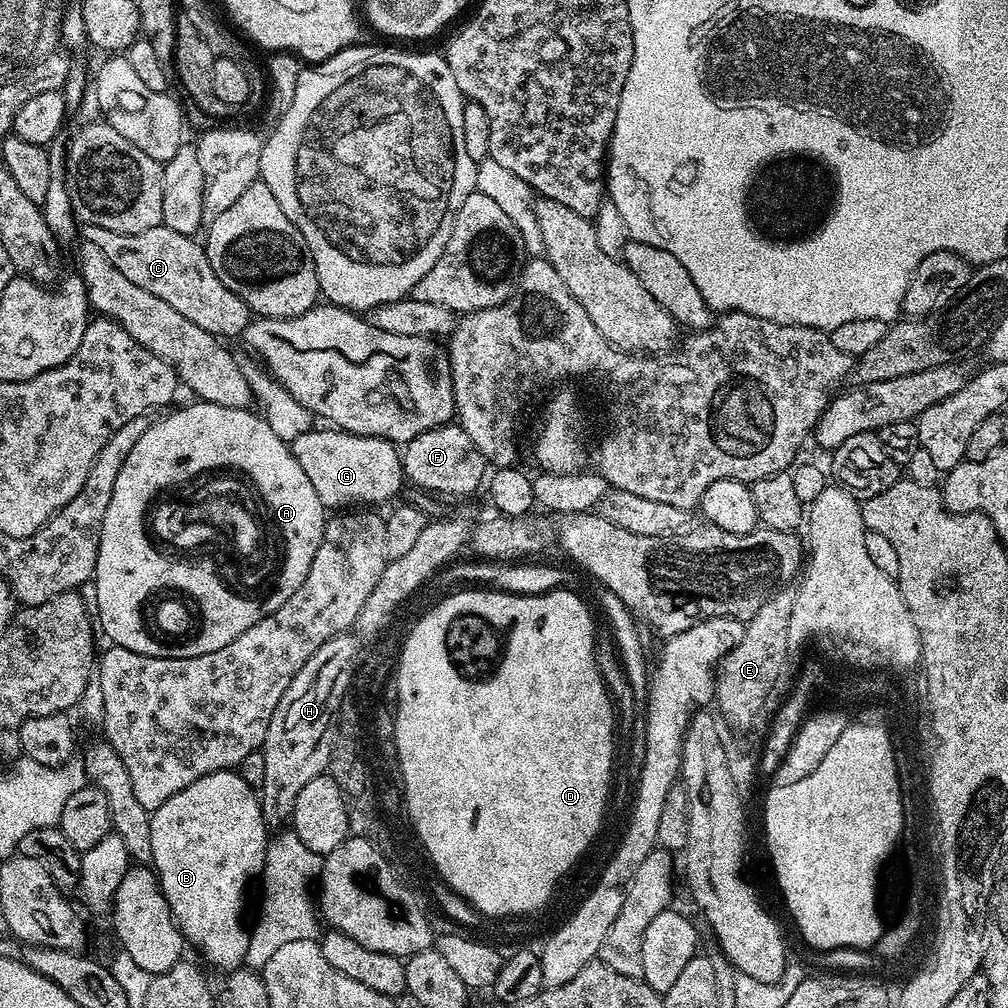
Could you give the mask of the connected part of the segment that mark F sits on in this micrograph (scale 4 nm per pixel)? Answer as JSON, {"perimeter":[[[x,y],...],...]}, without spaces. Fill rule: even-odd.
{"perimeter":[[[456,422],[426,430],[426,434],[418,434],[418,438],[409,440],[402,448],[402,463],[403,475],[409,485],[417,484],[420,490],[437,497],[468,496],[486,480],[484,455],[474,442],[470,442],[470,434],[466,434],[466,430],[462,430]]]}

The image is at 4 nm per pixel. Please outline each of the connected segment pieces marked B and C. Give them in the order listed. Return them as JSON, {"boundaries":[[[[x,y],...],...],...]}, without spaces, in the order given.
{"boundaries":[[[[236,770],[206,774],[202,778],[198,778],[198,782],[190,782],[190,786],[186,786],[186,790],[178,790],[178,794],[174,794],[174,798],[166,798],[166,802],[162,802],[162,806],[158,806],[158,810],[154,810],[150,814],[151,867],[155,871],[157,880],[160,881],[162,894],[170,906],[172,915],[176,917],[176,924],[180,928],[180,933],[184,935],[185,941],[191,947],[193,944],[216,968],[236,970],[244,964],[250,929],[249,921],[244,921],[244,907],[248,904],[248,887],[251,886],[252,879],[257,879],[261,875],[264,868],[264,856],[267,853],[269,841],[270,829],[264,823],[264,810],[261,797],[258,795],[257,789],[253,785],[247,784],[240,776],[239,771]]],[[[164,223],[142,230],[142,234],[129,236],[86,224],[82,228],[82,240],[94,242],[94,246],[98,246],[98,250],[102,250],[102,254],[106,254],[106,259],[114,265],[114,270],[134,282],[134,286],[142,286],[142,290],[147,290],[149,294],[158,294],[162,302],[174,306],[178,314],[190,318],[194,326],[202,326],[202,330],[214,337],[243,337],[246,326],[254,319],[246,302],[242,302],[234,290],[226,290],[226,286],[218,282],[218,274],[214,274],[214,266],[210,266],[203,243],[196,236],[178,234],[178,230],[170,230]]]]}

